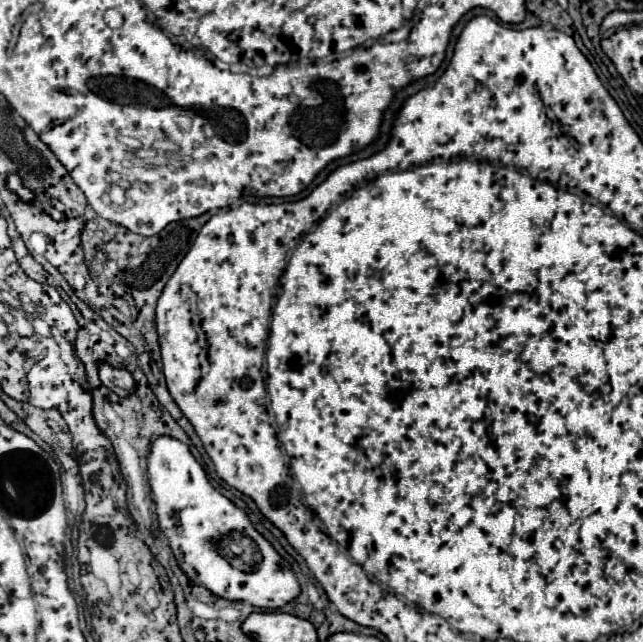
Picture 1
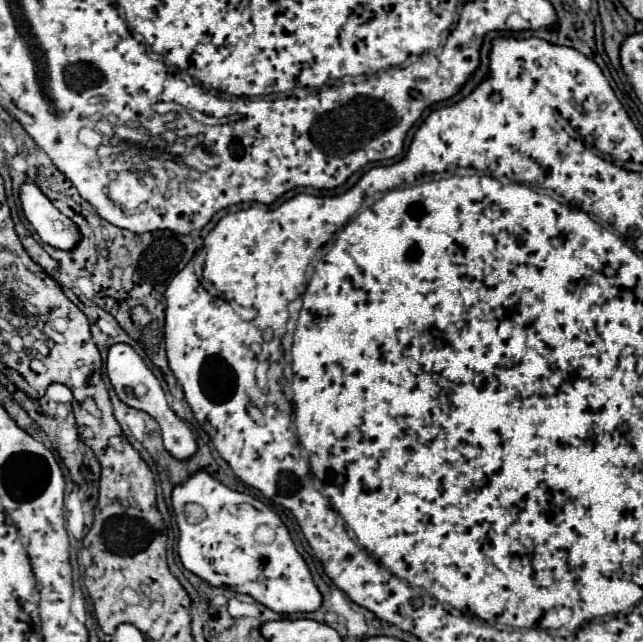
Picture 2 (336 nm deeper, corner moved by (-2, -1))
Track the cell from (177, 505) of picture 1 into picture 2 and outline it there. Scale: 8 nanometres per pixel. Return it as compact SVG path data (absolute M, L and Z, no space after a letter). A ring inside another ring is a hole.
M197 471L183 485L173 489L173 509L179 525L179 557L191 573L215 587L251 595L255 601L283 615L309 613L321 607L323 595L315 587L305 559L295 549L295 543L279 515L265 503L247 493L225 487L205 471ZM189 503L205 509L203 521L189 523L185 515L185 507ZM259 525L269 525L275 529L277 537L271 545L259 545L253 539Z

